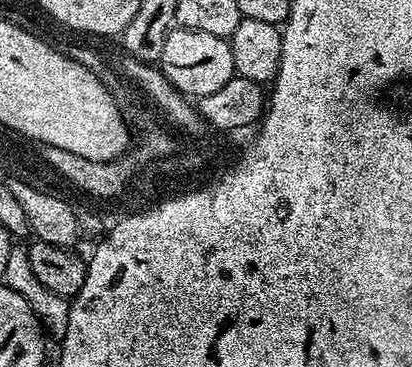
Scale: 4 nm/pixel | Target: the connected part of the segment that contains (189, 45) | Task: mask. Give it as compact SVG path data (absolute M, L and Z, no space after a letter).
M171 28L162 41L162 50L156 65L179 92L190 99L207 97L212 91L220 91L224 83L235 77L232 51L225 37L208 35L208 31Z

